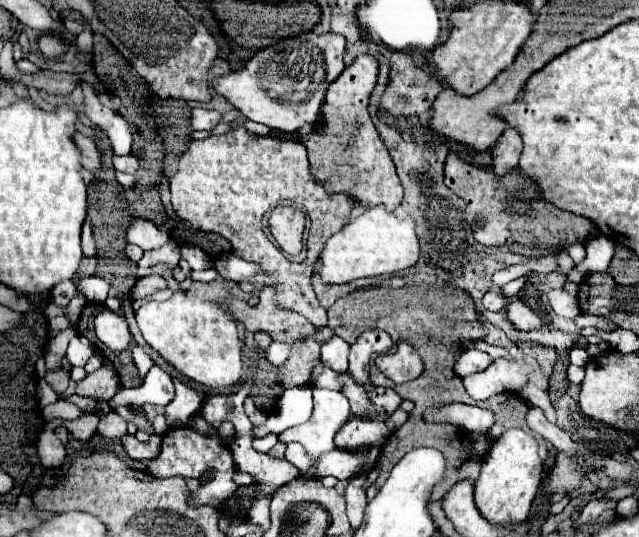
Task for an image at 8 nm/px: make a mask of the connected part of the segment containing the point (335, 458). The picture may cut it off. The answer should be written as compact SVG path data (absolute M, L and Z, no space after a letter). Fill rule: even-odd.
M334 449L332 453L322 455L320 467L316 467L316 477L334 475L336 479L350 479L354 473L360 473L362 469L372 469L378 459L380 449L368 449L366 453L346 453L344 449Z

